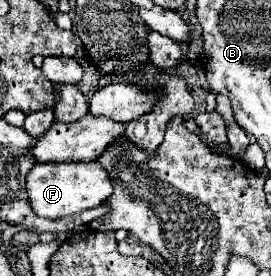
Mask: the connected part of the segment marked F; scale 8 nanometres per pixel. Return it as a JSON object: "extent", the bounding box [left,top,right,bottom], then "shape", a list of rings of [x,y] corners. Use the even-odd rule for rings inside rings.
{"extent":[27,161,111,219],"shape":[[[69,161],[69,163],[51,163],[51,165],[33,165],[27,173],[27,195],[35,215],[57,219],[75,215],[85,209],[99,207],[111,195],[111,181],[107,171],[97,161]]]}

